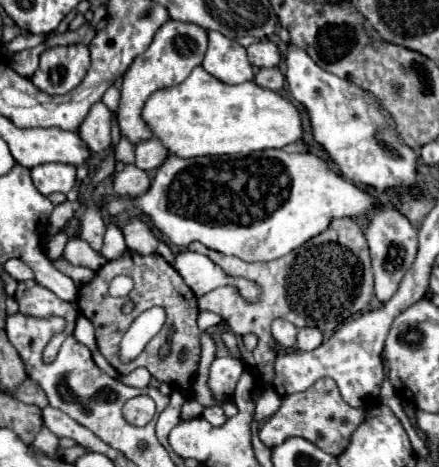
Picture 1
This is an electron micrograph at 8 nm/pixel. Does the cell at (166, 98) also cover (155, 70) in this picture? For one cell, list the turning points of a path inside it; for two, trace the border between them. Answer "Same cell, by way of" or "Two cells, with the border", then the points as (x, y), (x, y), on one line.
Two cells, with the border (154, 136), (153, 131), (149, 129), (147, 122), (142, 116), (149, 97), (155, 91), (180, 85), (187, 79), (195, 67), (202, 66)

